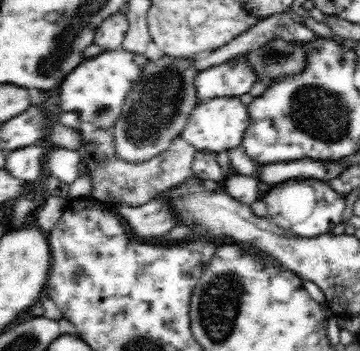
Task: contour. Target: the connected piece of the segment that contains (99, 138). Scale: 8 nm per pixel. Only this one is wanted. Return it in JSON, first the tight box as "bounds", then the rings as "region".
{"bounds":[83,130,201,207],"region":[[[95,130],[89,134],[83,134],[83,161],[87,164],[87,170],[91,174],[91,195],[97,200],[103,200],[113,204],[138,207],[156,199],[161,193],[172,191],[175,187],[190,185],[195,181],[201,182],[193,172],[192,162],[196,148],[180,137],[171,140],[171,144],[155,154],[149,160],[139,162],[127,162],[116,151],[113,134],[105,130]]]}

